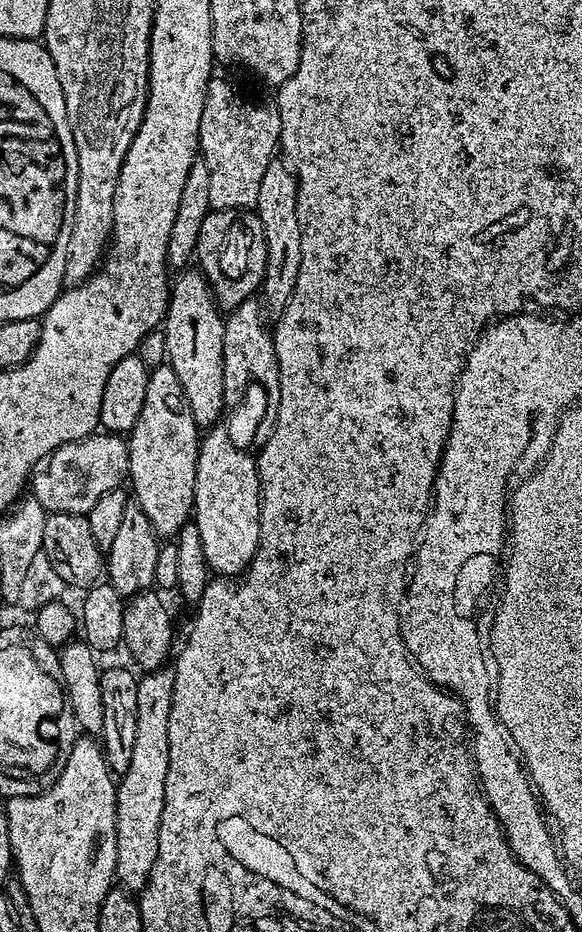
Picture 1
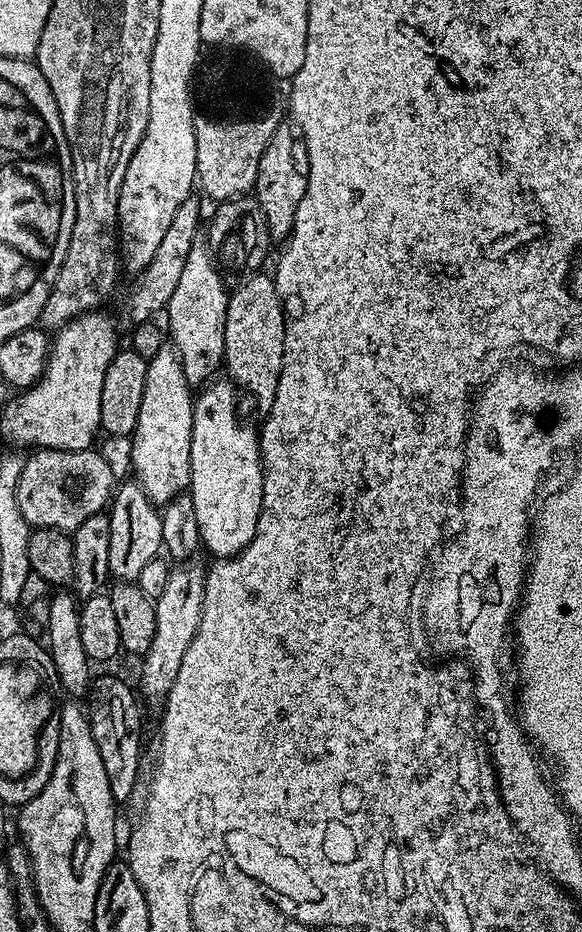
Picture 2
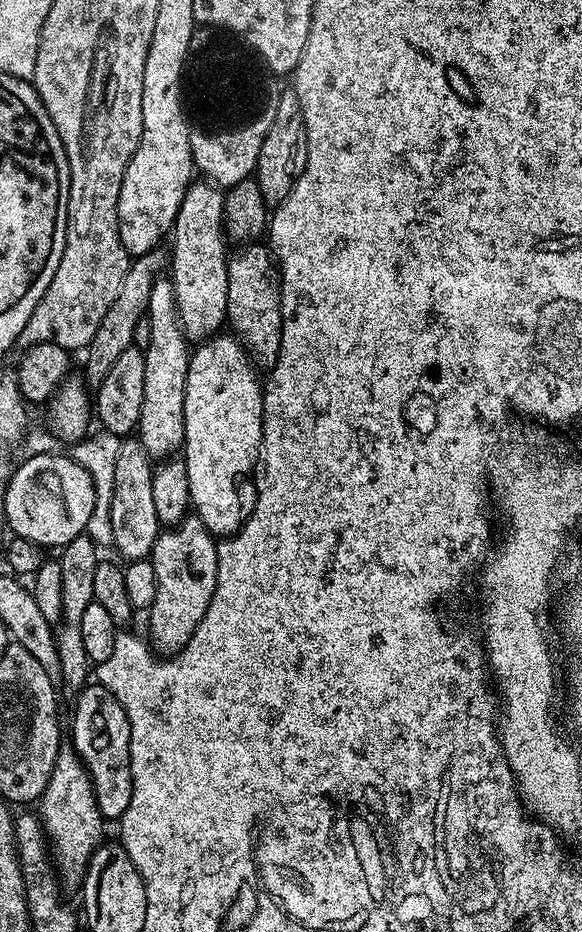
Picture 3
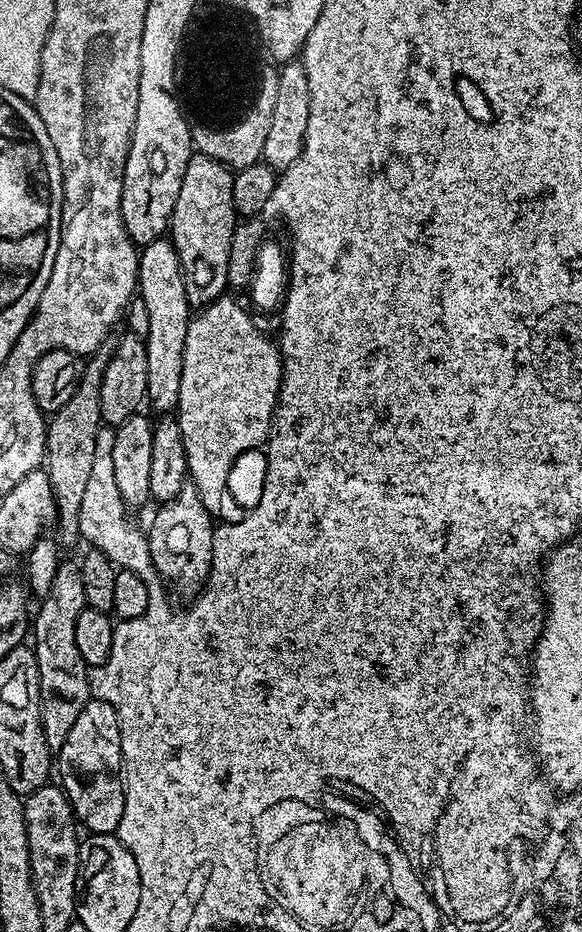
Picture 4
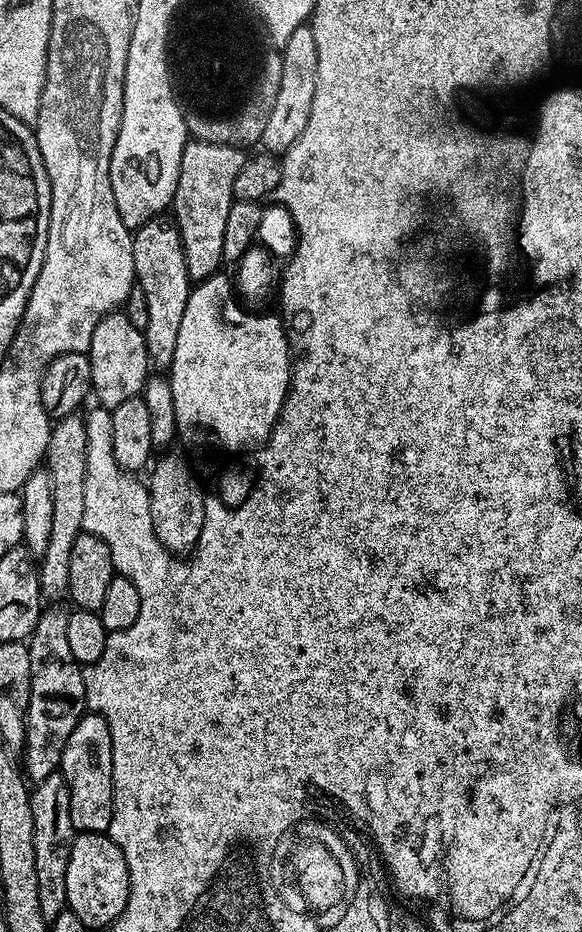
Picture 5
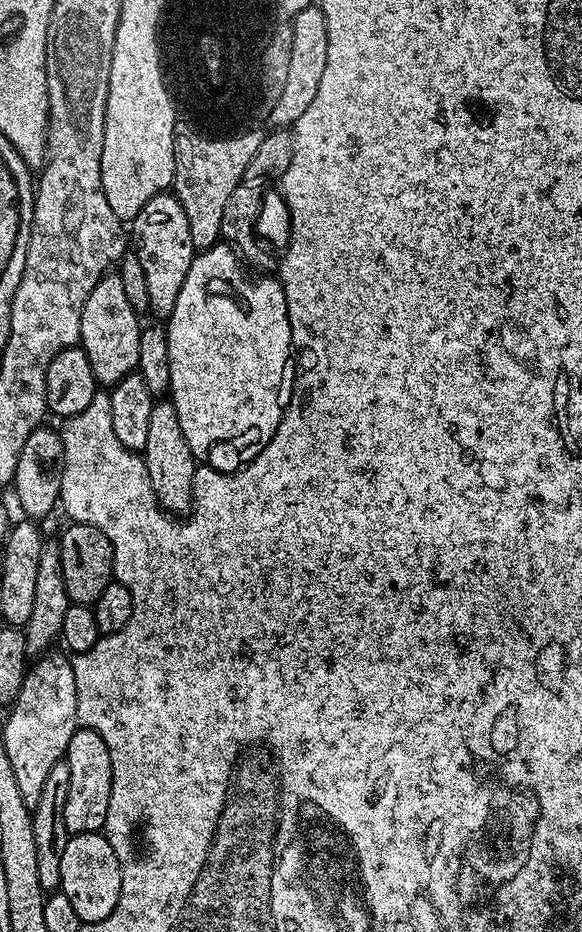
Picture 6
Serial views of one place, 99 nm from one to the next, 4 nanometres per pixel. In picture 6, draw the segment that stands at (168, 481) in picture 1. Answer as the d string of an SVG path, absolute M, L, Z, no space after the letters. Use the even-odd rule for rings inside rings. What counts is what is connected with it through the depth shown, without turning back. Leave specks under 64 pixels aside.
M161 194L150 198L142 210L130 221L130 236L136 239L134 251L146 274L146 286L150 289L150 312L156 318L171 316L178 302L178 290L186 282L186 270L190 270L198 246L192 237L190 222L186 222L186 210L175 195Z

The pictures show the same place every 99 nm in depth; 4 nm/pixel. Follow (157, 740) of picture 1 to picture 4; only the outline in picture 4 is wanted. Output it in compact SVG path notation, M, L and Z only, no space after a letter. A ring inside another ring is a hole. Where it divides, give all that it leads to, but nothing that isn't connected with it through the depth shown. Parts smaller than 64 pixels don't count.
M190 482L184 484L175 498L161 503L156 509L152 525L146 528L148 559L165 585L173 584L187 598L195 597L212 572L214 517L206 510L198 490Z

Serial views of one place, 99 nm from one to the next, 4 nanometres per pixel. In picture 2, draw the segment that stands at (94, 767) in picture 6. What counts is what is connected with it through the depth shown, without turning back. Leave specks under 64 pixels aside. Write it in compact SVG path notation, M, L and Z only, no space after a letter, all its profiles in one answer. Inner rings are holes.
M100 676L97 680L95 677L86 693L86 711L90 730L94 734L94 742L98 742L98 754L102 754L104 759L106 778L110 778L110 794L117 802L131 798L132 791L136 788L136 779L140 776L140 764L136 761L140 756L140 708L142 709L142 704L133 685L131 688L126 681L119 680L116 676Z

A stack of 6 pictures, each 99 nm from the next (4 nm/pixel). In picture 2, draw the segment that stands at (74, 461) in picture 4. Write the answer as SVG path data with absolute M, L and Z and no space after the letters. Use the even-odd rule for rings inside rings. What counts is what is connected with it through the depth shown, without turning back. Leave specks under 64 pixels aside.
M189 198L186 202L182 202L182 206L178 206L166 235L162 237L162 242L154 253L154 258L150 258L150 262L141 272L135 273L133 280L136 281L133 282L132 289L124 300L124 316L129 320L129 325L135 326L146 322L157 315L155 312L163 313L167 309L170 294L174 294L174 289L178 287L186 257L193 245L198 242L199 236L196 235L199 232L201 235L200 204L196 198Z

